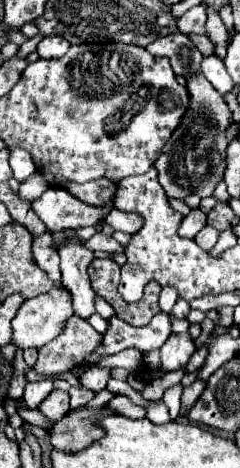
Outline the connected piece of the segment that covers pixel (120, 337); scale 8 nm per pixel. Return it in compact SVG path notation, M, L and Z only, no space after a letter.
M176 301L172 313L158 313L148 325L144 327L132 327L118 317L108 319L108 331L104 333L104 341L96 353L90 353L84 363L94 363L102 355L112 355L120 353L128 347L136 347L142 353L152 351L162 347L162 343L168 339L172 333L172 321L174 319L184 319L190 313L190 305L186 301Z

